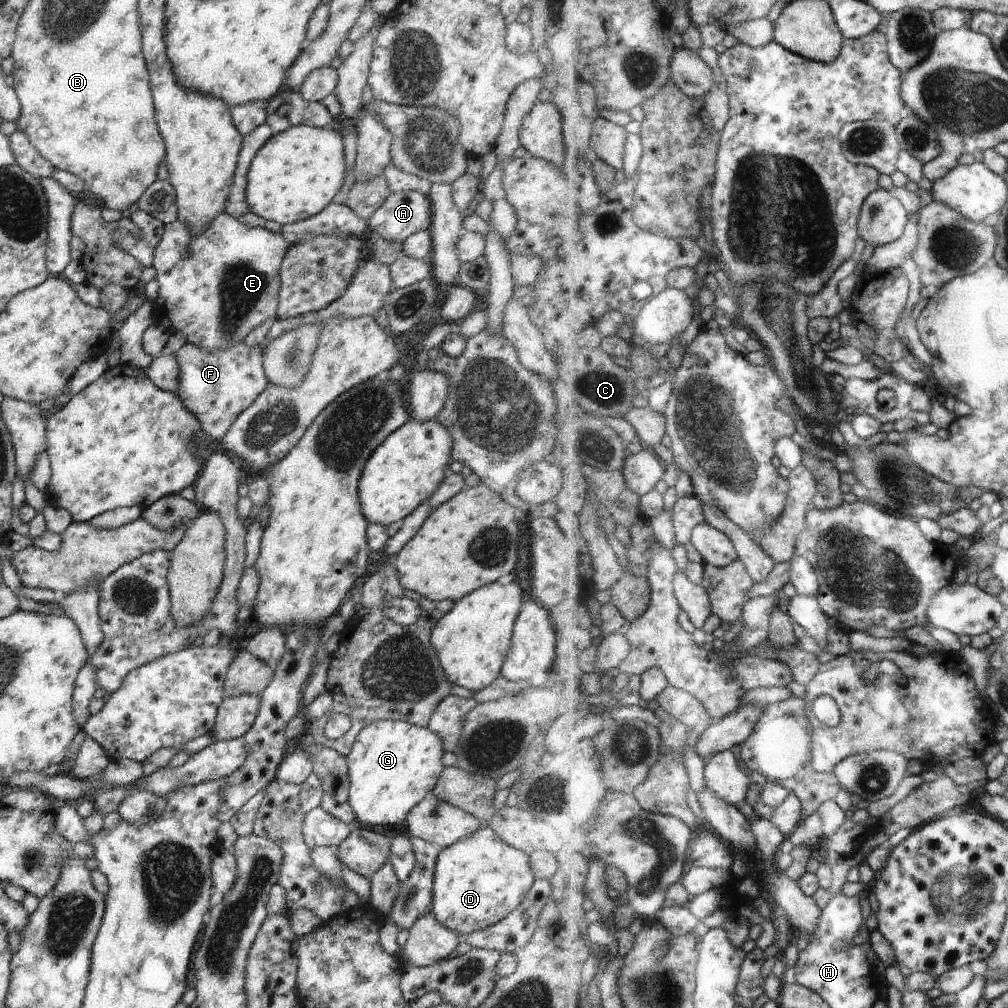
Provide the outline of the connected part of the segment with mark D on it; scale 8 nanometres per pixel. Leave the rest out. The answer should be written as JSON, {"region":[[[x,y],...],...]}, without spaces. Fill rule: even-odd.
{"region":[[[489,826],[481,827],[438,853],[431,912],[462,938],[505,919],[527,897],[535,880],[527,854],[500,840]]]}

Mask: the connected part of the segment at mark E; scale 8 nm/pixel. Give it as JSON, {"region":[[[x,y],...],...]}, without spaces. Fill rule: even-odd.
{"region":[[[224,212],[219,214],[205,229],[201,235],[192,238],[187,225],[176,220],[173,223],[164,225],[160,242],[156,245],[153,254],[153,267],[156,268],[156,279],[159,282],[159,288],[151,295],[153,297],[153,320],[161,324],[170,332],[184,332],[188,343],[192,343],[201,349],[225,349],[228,345],[235,345],[238,341],[244,342],[245,336],[256,326],[260,326],[266,319],[277,316],[278,310],[278,295],[280,288],[279,270],[281,262],[284,260],[284,255],[289,249],[289,242],[280,234],[272,233],[263,227],[250,227],[244,224],[243,221],[230,216]]]}

